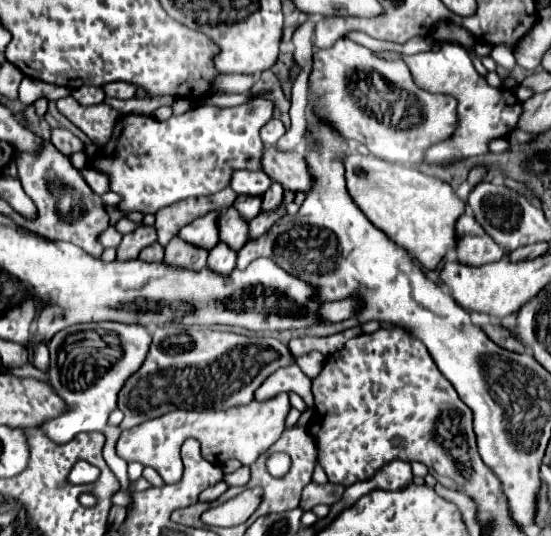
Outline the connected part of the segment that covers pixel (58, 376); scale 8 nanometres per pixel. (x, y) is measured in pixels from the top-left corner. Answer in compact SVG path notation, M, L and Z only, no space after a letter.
M120 322L74 324L58 332L50 342L50 382L54 392L68 404L64 418L44 424L44 432L58 444L70 442L78 432L104 432L108 414L116 408L124 382L144 364L152 336L144 326Z

